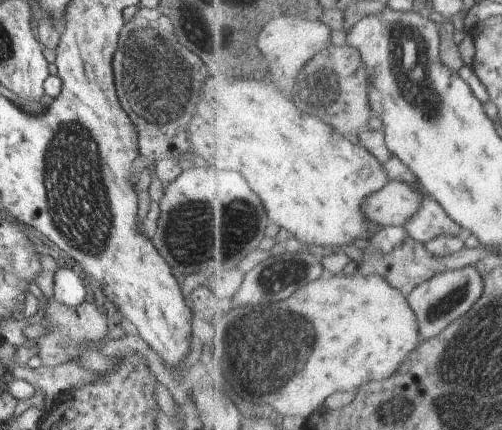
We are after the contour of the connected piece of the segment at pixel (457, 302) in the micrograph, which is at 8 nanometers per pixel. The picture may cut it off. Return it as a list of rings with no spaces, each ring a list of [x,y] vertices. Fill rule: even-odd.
[[[475,266],[449,272],[441,272],[430,281],[419,285],[408,299],[416,311],[420,327],[426,339],[444,334],[453,322],[464,318],[484,297],[486,279]]]

